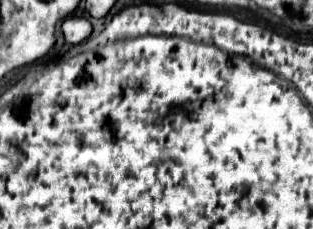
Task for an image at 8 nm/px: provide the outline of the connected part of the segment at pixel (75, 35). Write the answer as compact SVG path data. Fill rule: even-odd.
M67 18L61 24L61 32L67 44L81 44L91 34L91 24L85 18Z

